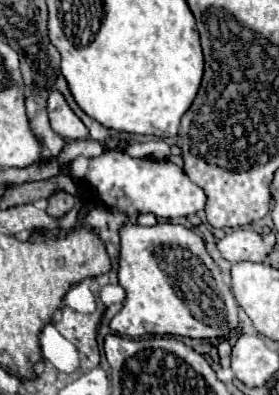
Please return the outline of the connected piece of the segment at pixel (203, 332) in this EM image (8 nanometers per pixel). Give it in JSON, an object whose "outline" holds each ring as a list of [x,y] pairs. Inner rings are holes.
{"outline":[[[156,223],[154,227],[120,227],[118,283],[126,291],[120,313],[110,321],[110,329],[128,335],[176,335],[212,339],[226,337],[238,325],[238,305],[224,285],[220,267],[208,255],[204,241],[184,225]]]}

